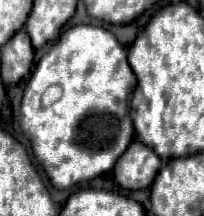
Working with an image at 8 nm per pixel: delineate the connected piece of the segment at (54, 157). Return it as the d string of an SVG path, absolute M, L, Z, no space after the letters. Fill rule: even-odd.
M75 25L67 29L51 51L37 63L20 106L19 119L25 137L31 141L39 165L49 175L53 187L67 189L81 181L91 181L107 173L119 155L133 141L133 121L129 117L129 93L135 87L135 73L127 63L127 49L115 35L95 25Z

